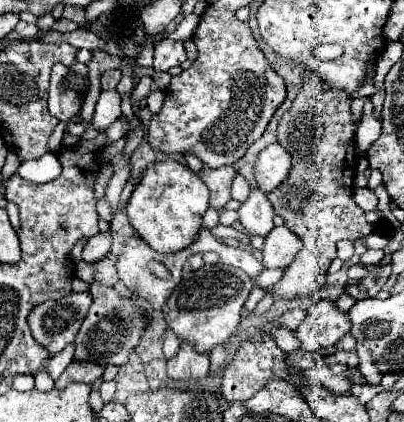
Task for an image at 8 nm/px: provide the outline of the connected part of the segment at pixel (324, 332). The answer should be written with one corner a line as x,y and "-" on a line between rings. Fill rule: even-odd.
321,298
307,310
307,318
297,328
301,350
317,352
319,348
333,346
343,334
349,332
349,328
351,320
347,312
339,310
333,300

